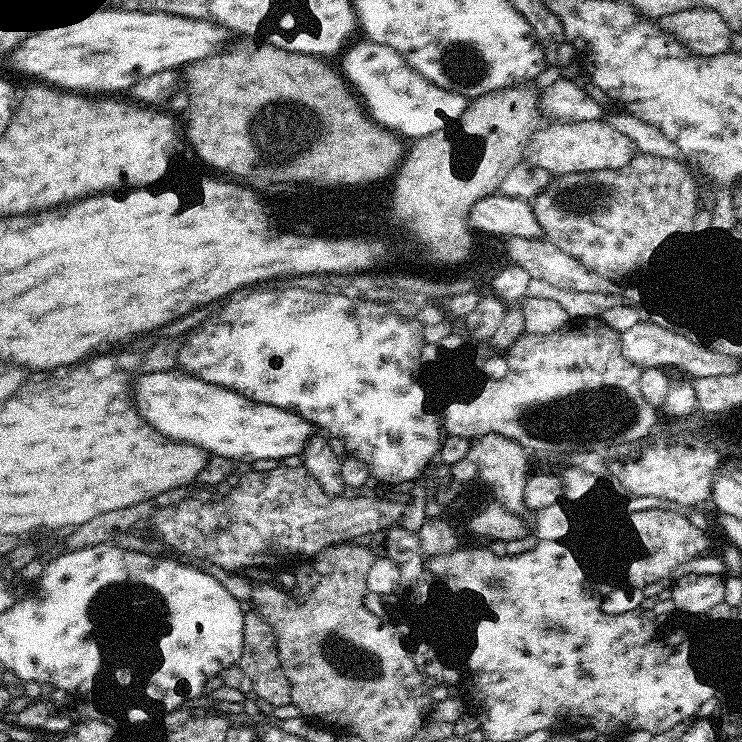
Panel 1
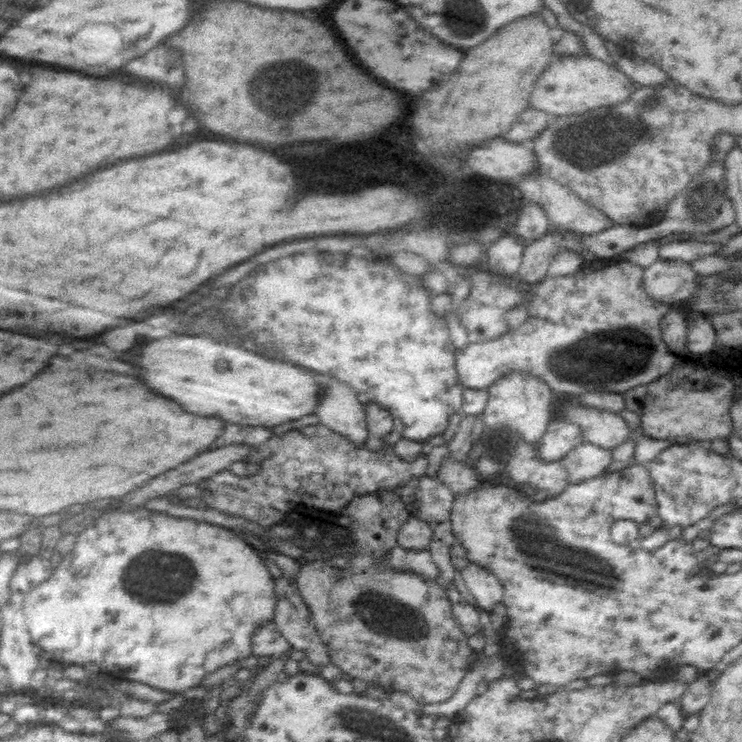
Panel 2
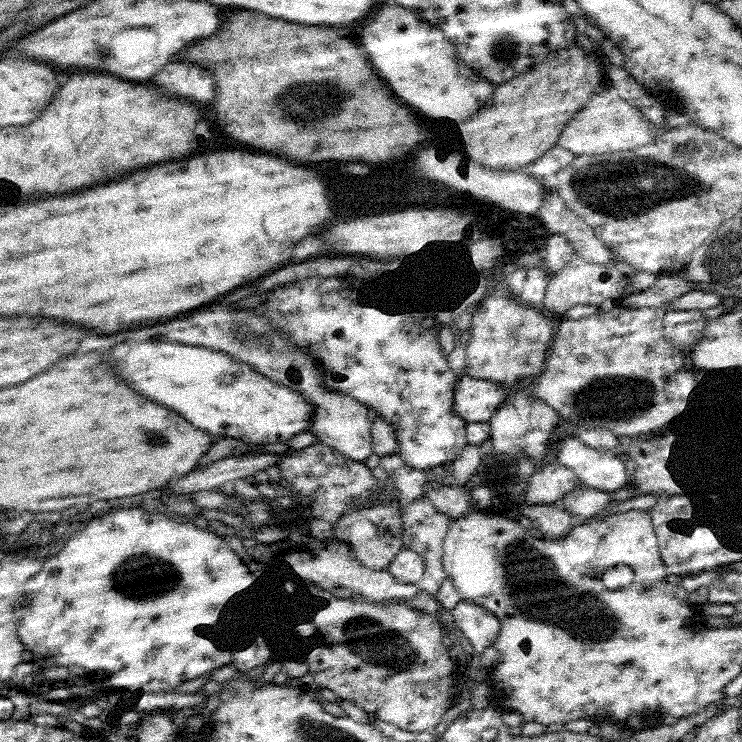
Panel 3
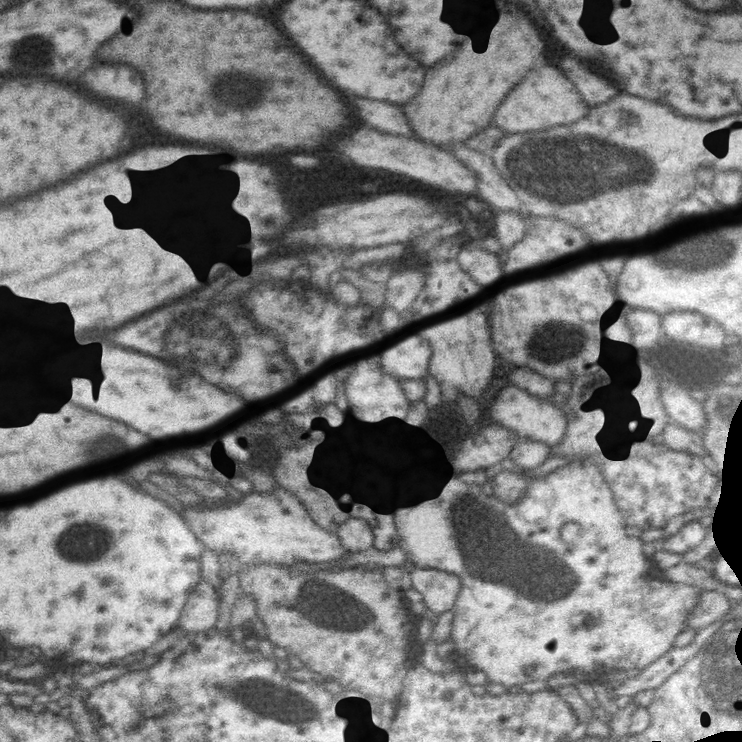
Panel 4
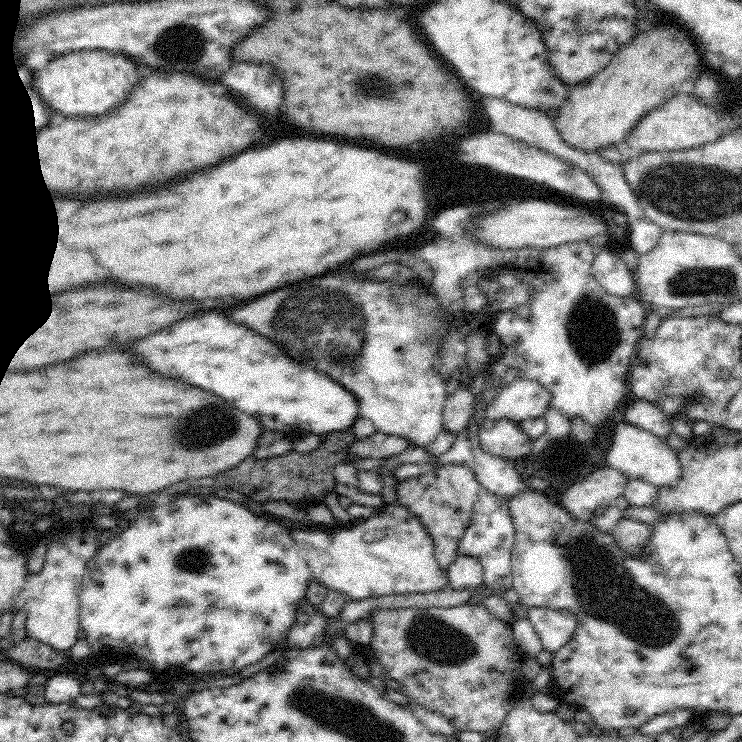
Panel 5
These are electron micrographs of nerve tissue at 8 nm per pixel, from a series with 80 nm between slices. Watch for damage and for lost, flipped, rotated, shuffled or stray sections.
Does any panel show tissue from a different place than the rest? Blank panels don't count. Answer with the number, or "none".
none

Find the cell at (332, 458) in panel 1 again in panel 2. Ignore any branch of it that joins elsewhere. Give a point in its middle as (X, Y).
(338, 408)

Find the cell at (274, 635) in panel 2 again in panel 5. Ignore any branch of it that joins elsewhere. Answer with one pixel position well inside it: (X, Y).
(306, 634)

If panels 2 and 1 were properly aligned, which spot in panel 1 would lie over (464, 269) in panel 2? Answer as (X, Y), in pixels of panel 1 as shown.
(446, 319)

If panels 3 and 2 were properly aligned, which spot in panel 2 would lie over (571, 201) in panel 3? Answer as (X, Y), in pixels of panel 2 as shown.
(544, 162)

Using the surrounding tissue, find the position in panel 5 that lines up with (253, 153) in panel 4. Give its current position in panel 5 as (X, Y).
(391, 150)

